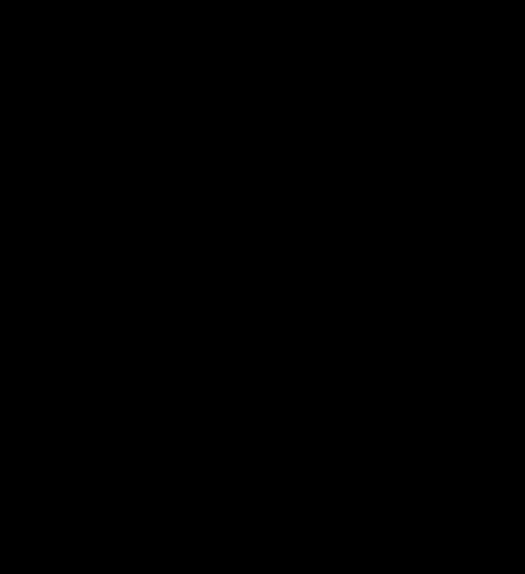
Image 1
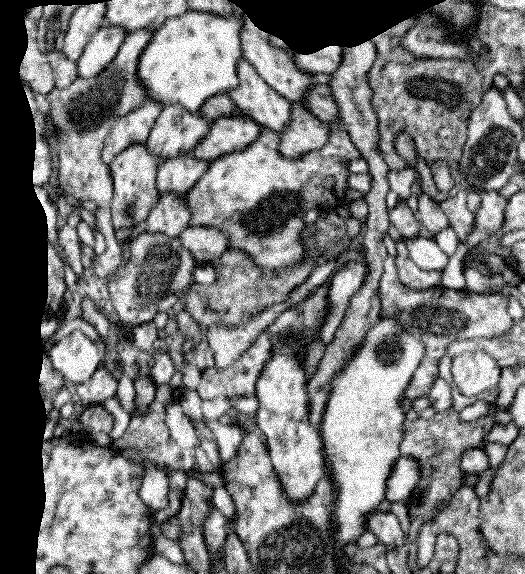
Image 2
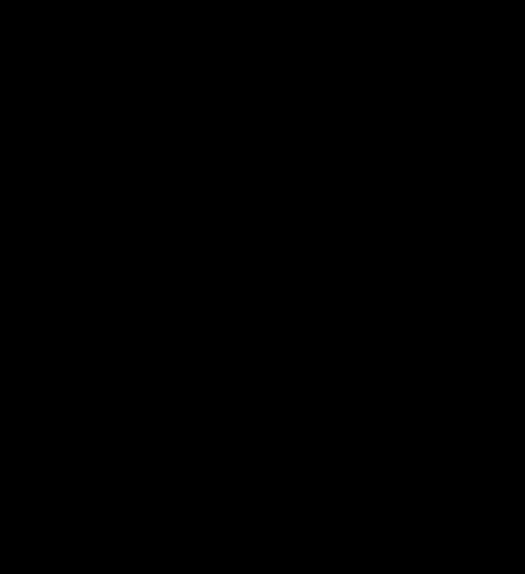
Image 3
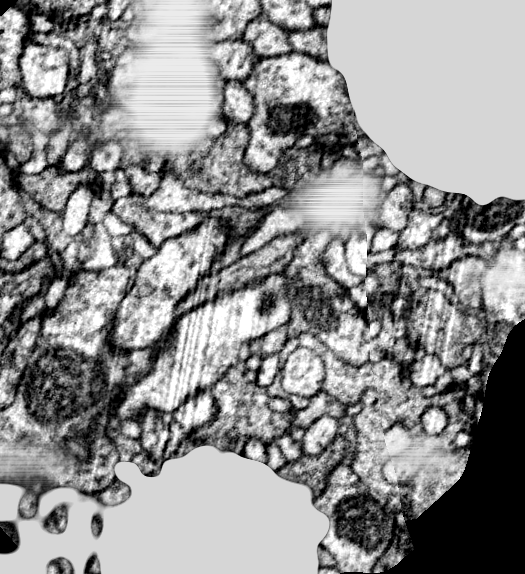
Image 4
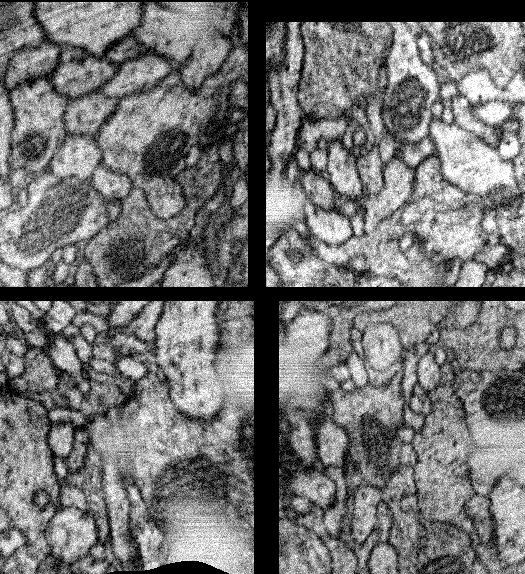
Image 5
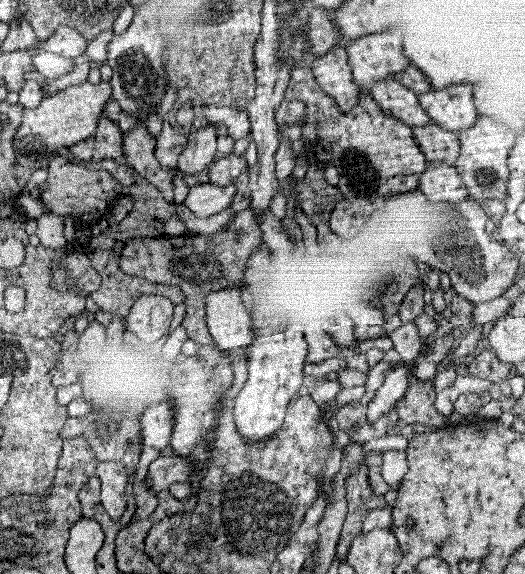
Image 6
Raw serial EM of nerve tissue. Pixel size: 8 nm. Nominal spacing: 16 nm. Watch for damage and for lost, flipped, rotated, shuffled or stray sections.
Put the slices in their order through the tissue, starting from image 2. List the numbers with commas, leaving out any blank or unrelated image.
2, 4, 6, 5

